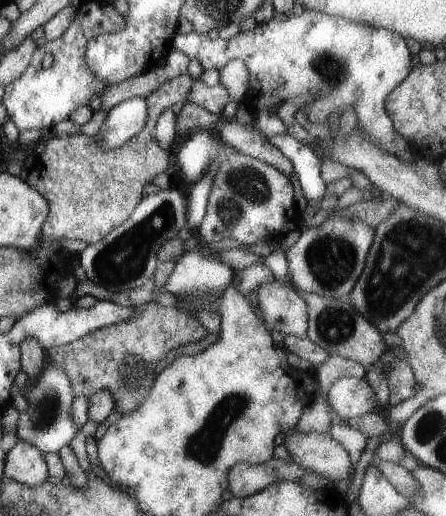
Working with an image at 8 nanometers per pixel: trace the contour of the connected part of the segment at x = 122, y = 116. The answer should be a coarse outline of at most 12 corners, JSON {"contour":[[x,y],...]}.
{"contour":[[144,98],[116,104],[96,135],[101,148],[120,147],[144,129]]}

